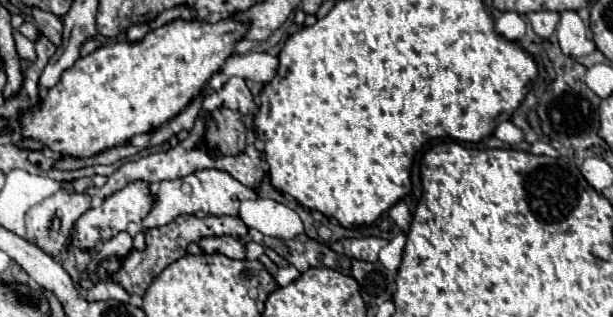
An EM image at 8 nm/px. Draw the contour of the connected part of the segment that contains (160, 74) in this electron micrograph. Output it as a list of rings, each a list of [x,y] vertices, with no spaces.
[[[177,18],[177,20],[173,20],[173,22],[165,24],[165,26],[159,26],[159,28],[151,30],[139,42],[127,42],[125,40],[125,42],[115,42],[115,44],[101,46],[93,54],[87,54],[85,58],[79,58],[73,68],[65,70],[63,76],[61,76],[61,80],[55,84],[55,88],[51,88],[47,92],[47,98],[39,102],[39,108],[35,108],[35,112],[27,112],[27,116],[23,116],[23,136],[31,138],[31,140],[35,140],[39,144],[45,144],[47,148],[51,148],[51,150],[55,150],[55,152],[59,152],[63,156],[95,156],[95,154],[99,154],[99,152],[103,152],[103,150],[107,150],[111,146],[119,146],[119,144],[129,142],[137,134],[153,132],[159,126],[163,126],[165,122],[169,122],[173,116],[177,116],[193,100],[193,96],[197,96],[201,92],[201,88],[207,84],[207,80],[213,74],[217,74],[221,70],[221,66],[225,64],[225,60],[233,54],[235,44],[247,34],[247,30],[249,30],[249,22],[237,20],[237,18],[223,18],[223,20],[215,22],[215,24],[205,22],[201,18],[193,18],[193,20],[181,20],[181,18]]]

